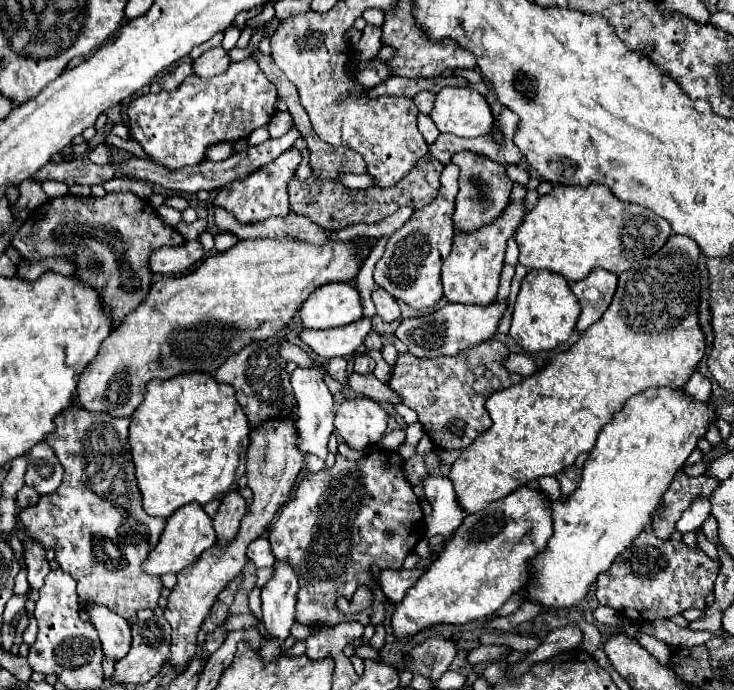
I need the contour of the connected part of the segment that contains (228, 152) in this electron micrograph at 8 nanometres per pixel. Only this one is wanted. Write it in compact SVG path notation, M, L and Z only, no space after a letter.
M224 142L210 146L210 148L206 150L205 159L220 162L229 158L232 154L232 143Z

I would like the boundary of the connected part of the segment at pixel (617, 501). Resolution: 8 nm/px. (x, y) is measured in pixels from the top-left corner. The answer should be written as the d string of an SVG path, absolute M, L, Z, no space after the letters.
M652 386L640 394L634 394L624 408L608 422L592 448L584 468L578 490L564 502L552 502L554 514L554 536L548 540L544 554L534 558L528 600L542 602L554 608L568 608L578 604L598 574L606 572L610 564L622 554L630 542L650 524L652 512L660 506L662 494L668 490L674 474L682 468L688 456L696 450L698 440L706 436L710 424L718 420L716 406L690 398L684 388L676 390L670 386Z

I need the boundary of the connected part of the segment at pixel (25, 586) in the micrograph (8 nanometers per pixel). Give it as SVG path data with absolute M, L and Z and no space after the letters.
M20 565L20 571L14 580L14 594L16 595L26 595L30 590L29 583L27 581L27 571Z

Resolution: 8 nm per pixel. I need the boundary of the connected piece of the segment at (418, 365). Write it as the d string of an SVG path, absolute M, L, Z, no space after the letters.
M484 340L456 356L416 358L412 354L400 354L392 370L390 388L404 398L406 406L418 412L418 420L434 446L442 450L466 448L478 434L492 426L484 408L486 398L494 390L504 390L522 380L522 376L502 370L502 354L508 354L508 348L496 340Z

